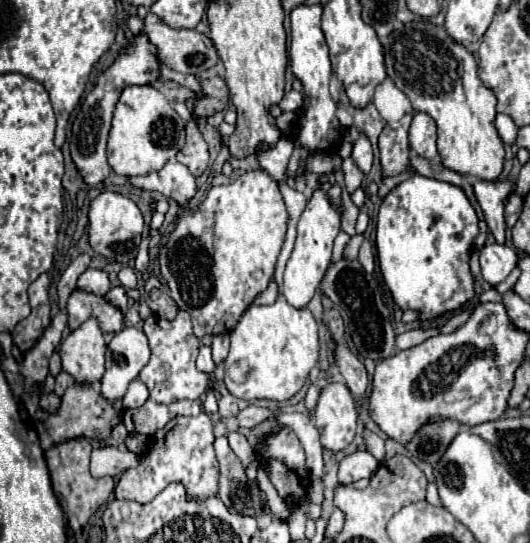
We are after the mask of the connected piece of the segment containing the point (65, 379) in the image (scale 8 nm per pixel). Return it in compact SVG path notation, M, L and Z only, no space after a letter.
M60 371L60 373L58 373L58 377L56 377L56 387L54 387L54 393L62 397L62 393L66 391L66 387L68 387L68 385L72 385L72 383L74 383L74 377L72 377L72 375L68 375L66 371Z

